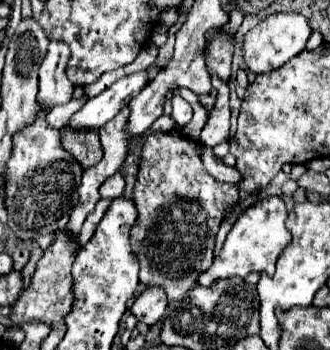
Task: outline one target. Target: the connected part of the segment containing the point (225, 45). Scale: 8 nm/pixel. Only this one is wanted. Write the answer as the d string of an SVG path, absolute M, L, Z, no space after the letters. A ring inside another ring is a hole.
M218 32L216 38L210 42L206 52L206 64L220 76L222 82L230 80L230 64L234 52L234 36Z

